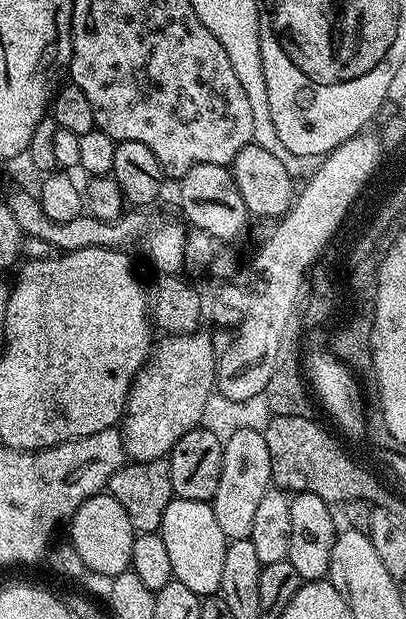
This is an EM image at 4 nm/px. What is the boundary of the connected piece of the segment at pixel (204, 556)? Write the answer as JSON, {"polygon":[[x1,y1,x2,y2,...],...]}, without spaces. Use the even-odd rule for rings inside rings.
{"polygon":[[172,500,163,510,163,522,160,526,160,534,167,545,167,555,171,557,171,570,173,579,183,582,187,590,195,590,197,596,210,596,213,592,220,592,221,579,223,578,223,554,227,543,223,529,215,519,215,510,212,503,204,500]]}

